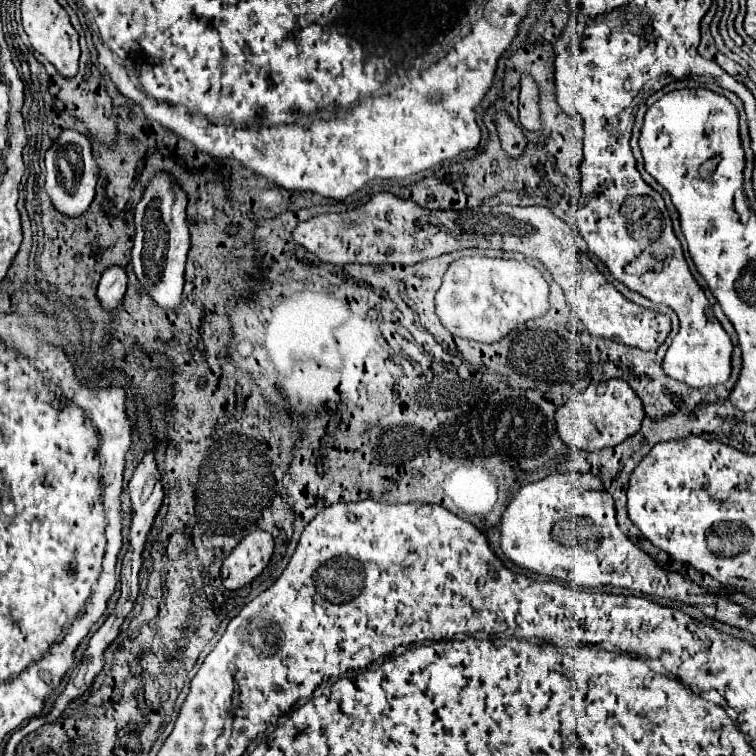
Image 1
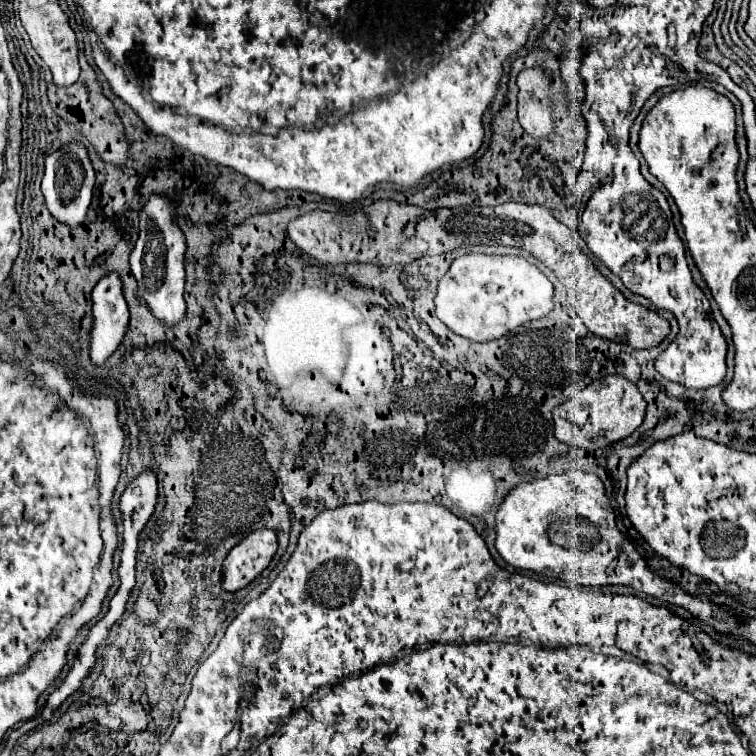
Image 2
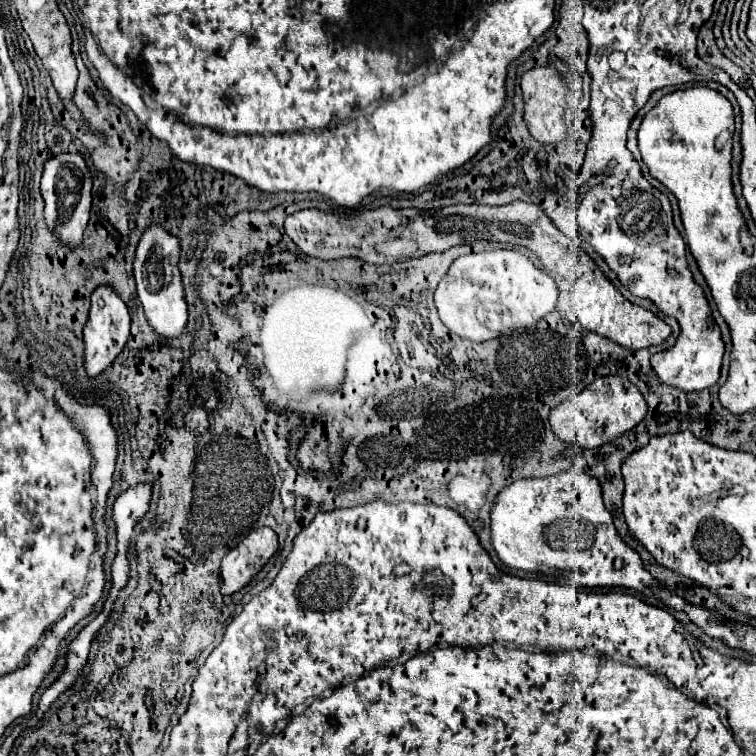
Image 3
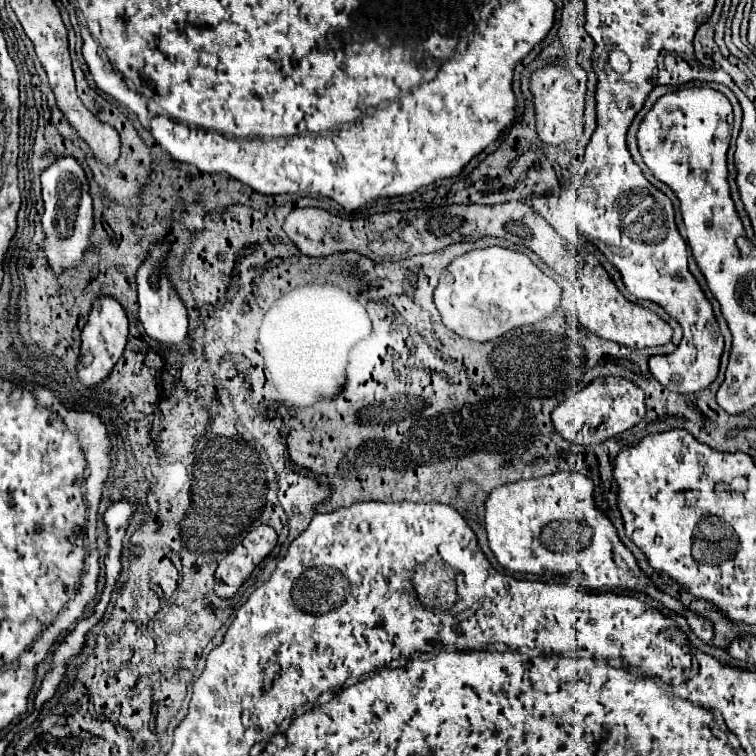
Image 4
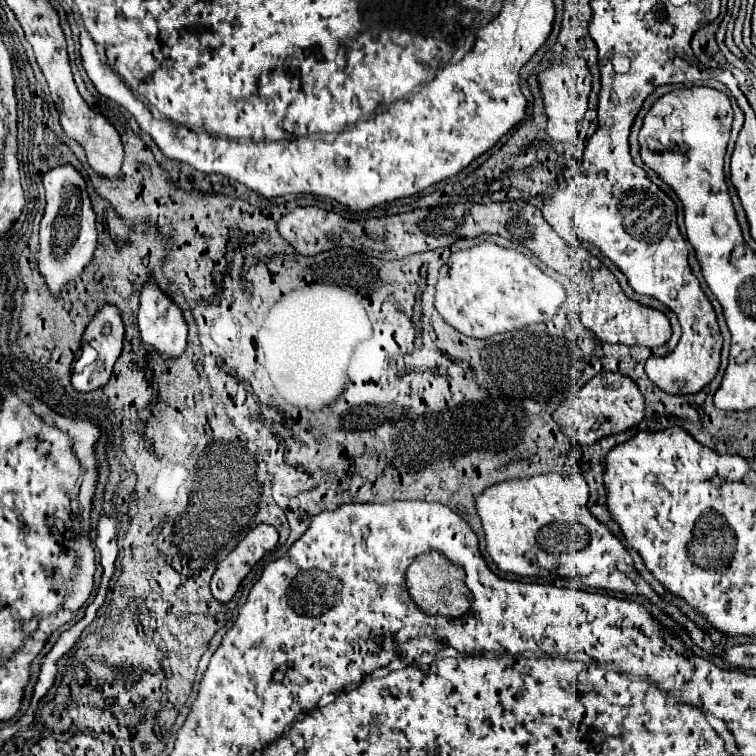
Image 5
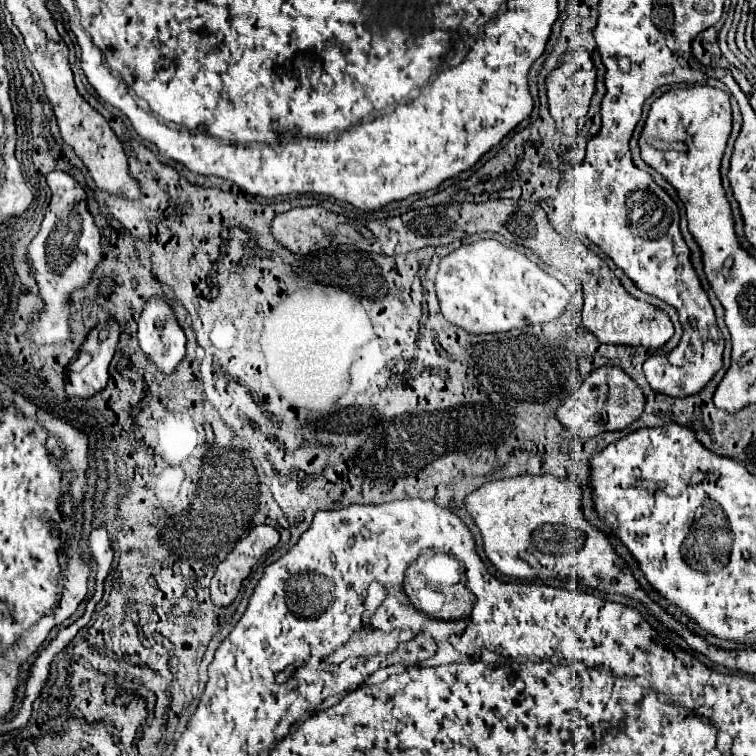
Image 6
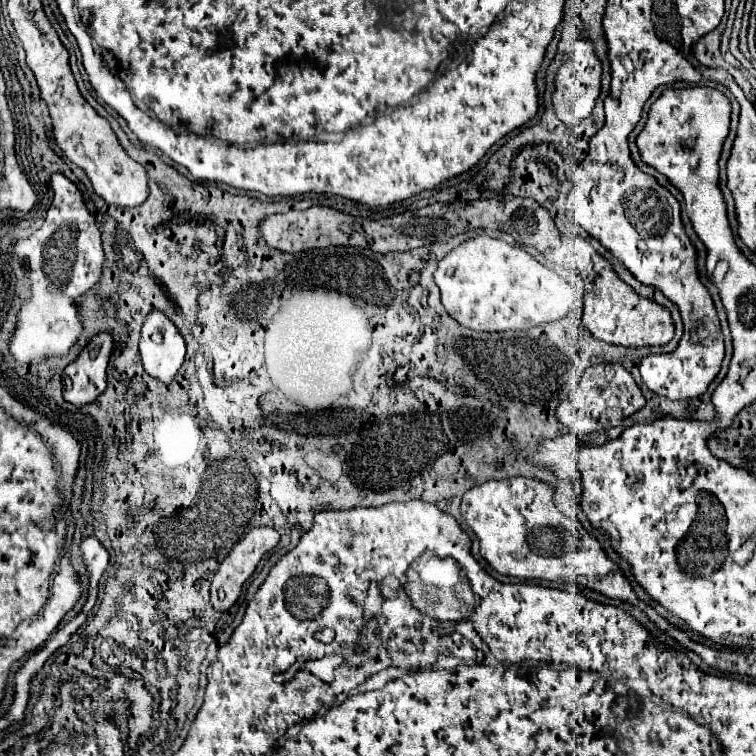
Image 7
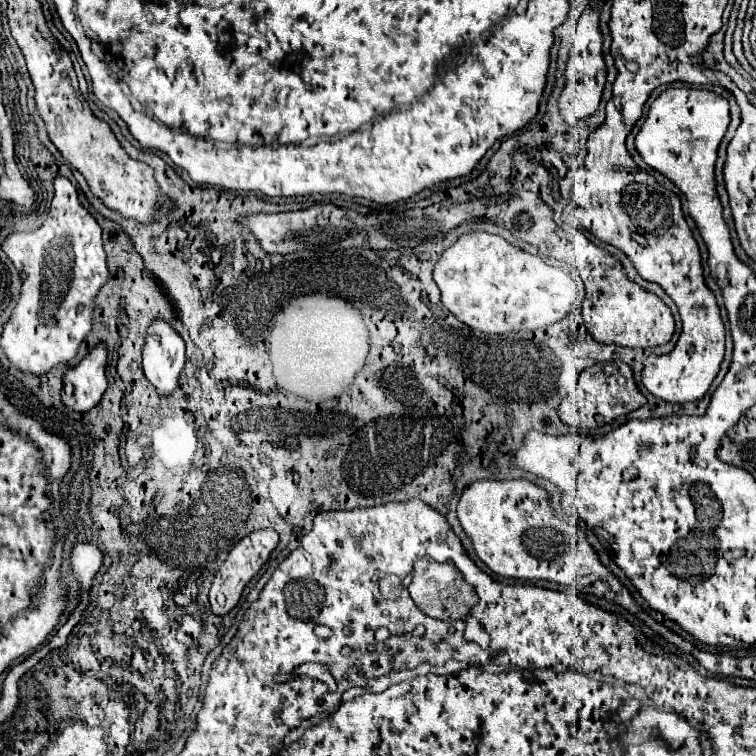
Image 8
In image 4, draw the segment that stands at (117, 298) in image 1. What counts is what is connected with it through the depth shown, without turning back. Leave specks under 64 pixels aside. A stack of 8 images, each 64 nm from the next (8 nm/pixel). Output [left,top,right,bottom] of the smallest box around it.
[78,298,128,388]

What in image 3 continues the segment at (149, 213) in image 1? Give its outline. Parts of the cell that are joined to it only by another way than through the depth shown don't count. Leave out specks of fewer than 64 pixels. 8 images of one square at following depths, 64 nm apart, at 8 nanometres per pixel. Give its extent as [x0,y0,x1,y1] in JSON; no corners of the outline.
[134,222,188,338]

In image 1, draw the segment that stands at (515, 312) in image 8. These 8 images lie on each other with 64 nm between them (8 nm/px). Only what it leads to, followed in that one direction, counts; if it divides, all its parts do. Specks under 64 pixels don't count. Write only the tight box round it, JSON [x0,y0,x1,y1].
[436,256,550,344]

